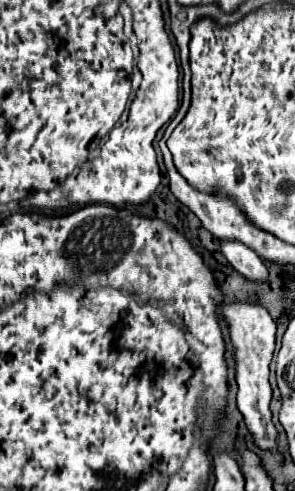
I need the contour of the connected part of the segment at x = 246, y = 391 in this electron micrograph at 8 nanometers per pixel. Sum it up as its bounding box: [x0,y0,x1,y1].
[220,304,278,452]

